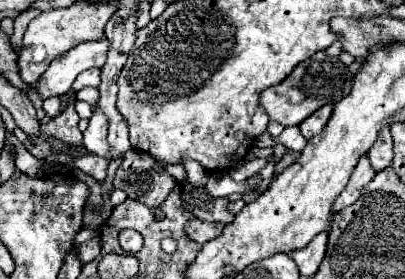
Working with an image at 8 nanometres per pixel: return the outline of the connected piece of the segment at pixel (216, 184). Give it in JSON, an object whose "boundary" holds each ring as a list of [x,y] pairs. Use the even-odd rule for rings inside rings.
{"boundary":[[[227,173],[219,179],[212,178],[212,175],[210,175],[205,189],[208,195],[213,198],[227,197],[233,193],[244,193],[249,188],[256,188],[260,180],[259,174],[249,177],[245,182],[235,182]]]}

